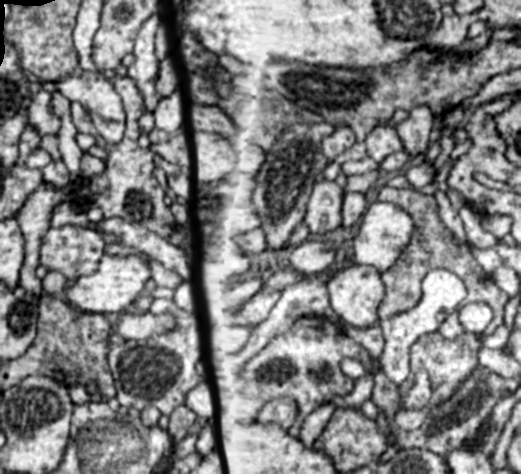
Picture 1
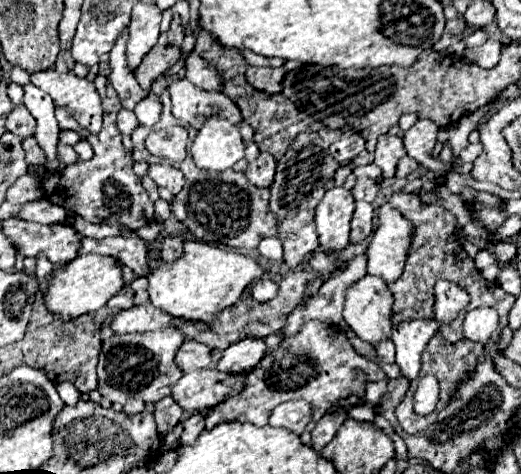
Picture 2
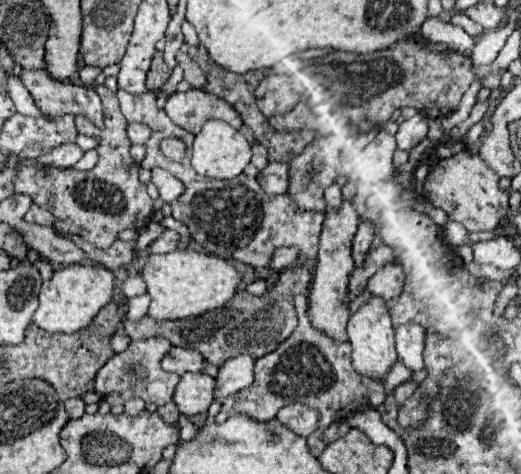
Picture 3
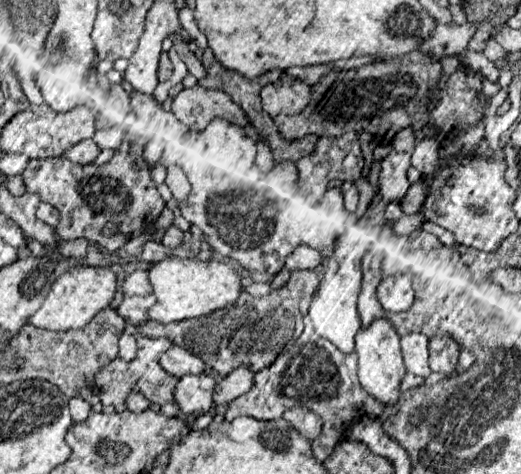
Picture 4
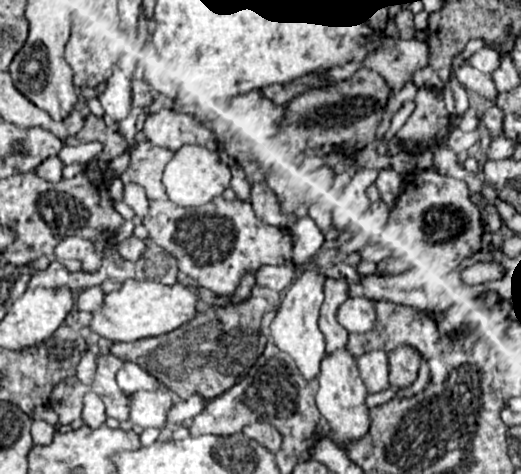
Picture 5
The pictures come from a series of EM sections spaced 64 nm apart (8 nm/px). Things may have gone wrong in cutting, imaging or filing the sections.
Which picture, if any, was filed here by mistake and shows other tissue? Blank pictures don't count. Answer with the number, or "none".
none

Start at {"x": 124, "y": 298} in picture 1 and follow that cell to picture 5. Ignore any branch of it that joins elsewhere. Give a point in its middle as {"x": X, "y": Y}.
{"x": 34, "y": 318}

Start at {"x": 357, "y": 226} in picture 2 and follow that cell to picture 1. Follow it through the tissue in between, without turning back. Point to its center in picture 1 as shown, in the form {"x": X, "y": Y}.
{"x": 354, "y": 203}

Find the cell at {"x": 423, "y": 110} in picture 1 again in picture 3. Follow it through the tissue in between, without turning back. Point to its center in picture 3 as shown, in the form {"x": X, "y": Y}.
{"x": 411, "y": 132}

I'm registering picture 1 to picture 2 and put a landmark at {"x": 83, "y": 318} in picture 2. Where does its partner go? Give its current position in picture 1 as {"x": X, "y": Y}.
{"x": 94, "y": 324}

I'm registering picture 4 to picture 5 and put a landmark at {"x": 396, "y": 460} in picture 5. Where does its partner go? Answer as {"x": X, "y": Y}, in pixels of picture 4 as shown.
{"x": 435, "y": 440}

